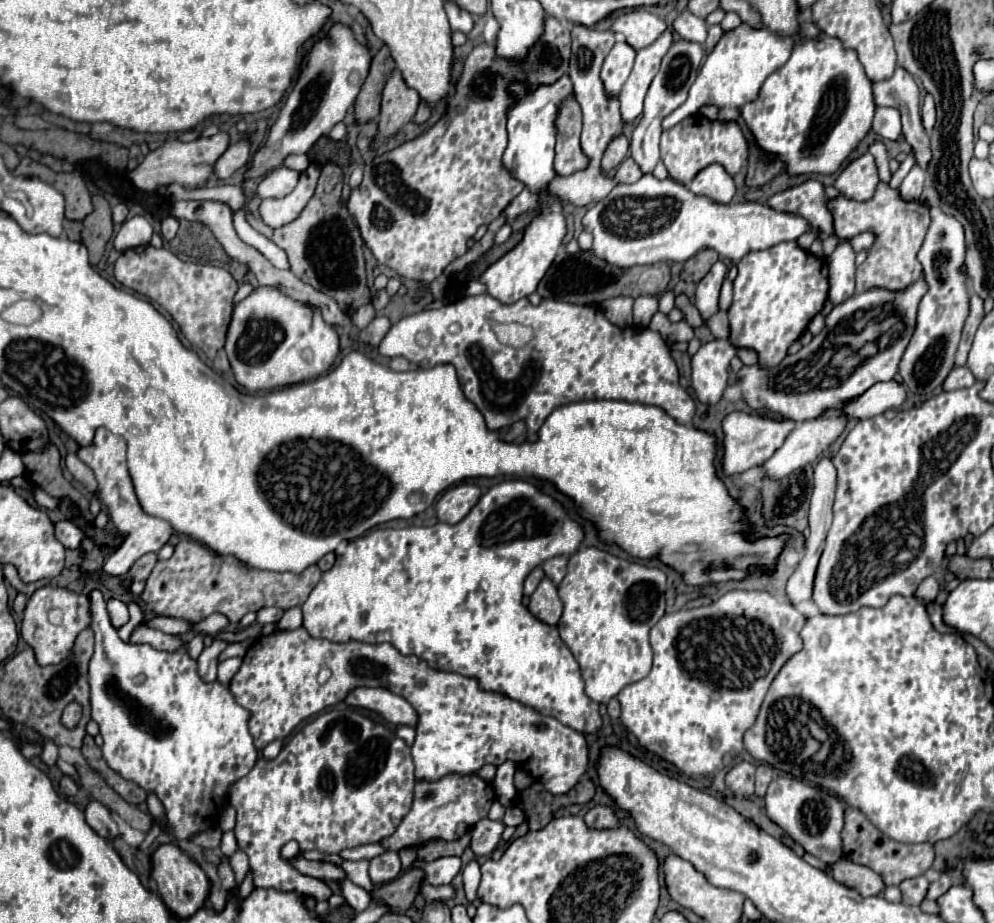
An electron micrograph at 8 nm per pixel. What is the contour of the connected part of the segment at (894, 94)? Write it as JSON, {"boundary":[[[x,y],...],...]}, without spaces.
{"boundary":[[[896,68],[894,76],[886,82],[872,82],[872,92],[876,106],[894,106],[900,110],[906,140],[916,150],[916,162],[926,168],[932,156],[928,148],[930,138],[920,120],[920,90],[914,78],[906,70]]]}

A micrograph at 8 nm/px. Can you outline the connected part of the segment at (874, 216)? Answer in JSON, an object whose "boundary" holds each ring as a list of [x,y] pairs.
{"boundary":[[[886,182],[876,186],[876,192],[866,202],[854,202],[844,194],[828,200],[828,210],[834,216],[834,230],[840,238],[852,238],[860,232],[874,232],[876,242],[868,258],[856,268],[856,290],[866,292],[870,288],[884,288],[890,292],[900,292],[918,282],[922,276],[922,266],[916,260],[916,252],[922,246],[924,234],[930,224],[928,206],[920,202],[906,202],[900,198],[898,190],[892,190]]]}

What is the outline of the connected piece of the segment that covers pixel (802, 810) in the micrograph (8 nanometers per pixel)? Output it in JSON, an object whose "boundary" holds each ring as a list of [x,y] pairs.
{"boundary":[[[774,778],[766,792],[766,814],[776,822],[794,842],[798,842],[808,854],[820,858],[826,864],[834,864],[842,858],[842,826],[844,806],[824,788],[808,786],[796,778]]]}

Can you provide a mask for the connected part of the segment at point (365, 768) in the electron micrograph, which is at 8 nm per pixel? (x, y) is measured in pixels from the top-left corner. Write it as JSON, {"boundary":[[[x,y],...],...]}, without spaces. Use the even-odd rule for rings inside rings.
{"boundary":[[[330,710],[316,716],[284,744],[274,760],[258,758],[250,774],[240,778],[230,790],[228,800],[238,814],[234,834],[240,850],[244,850],[250,858],[254,886],[296,890],[316,898],[318,902],[328,900],[332,896],[330,886],[320,879],[301,874],[291,866],[282,866],[285,859],[280,856],[280,848],[286,842],[296,840],[300,850],[342,852],[362,844],[382,842],[382,838],[394,834],[402,818],[410,812],[414,800],[414,782],[416,778],[410,748],[394,734],[394,730],[372,722],[356,710]]]}

